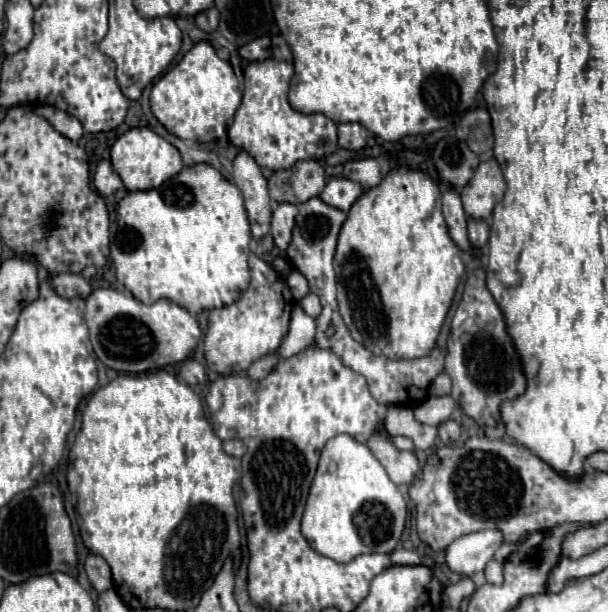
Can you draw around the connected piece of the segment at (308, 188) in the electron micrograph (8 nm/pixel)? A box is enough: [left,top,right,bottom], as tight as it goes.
[268,159,324,205]

